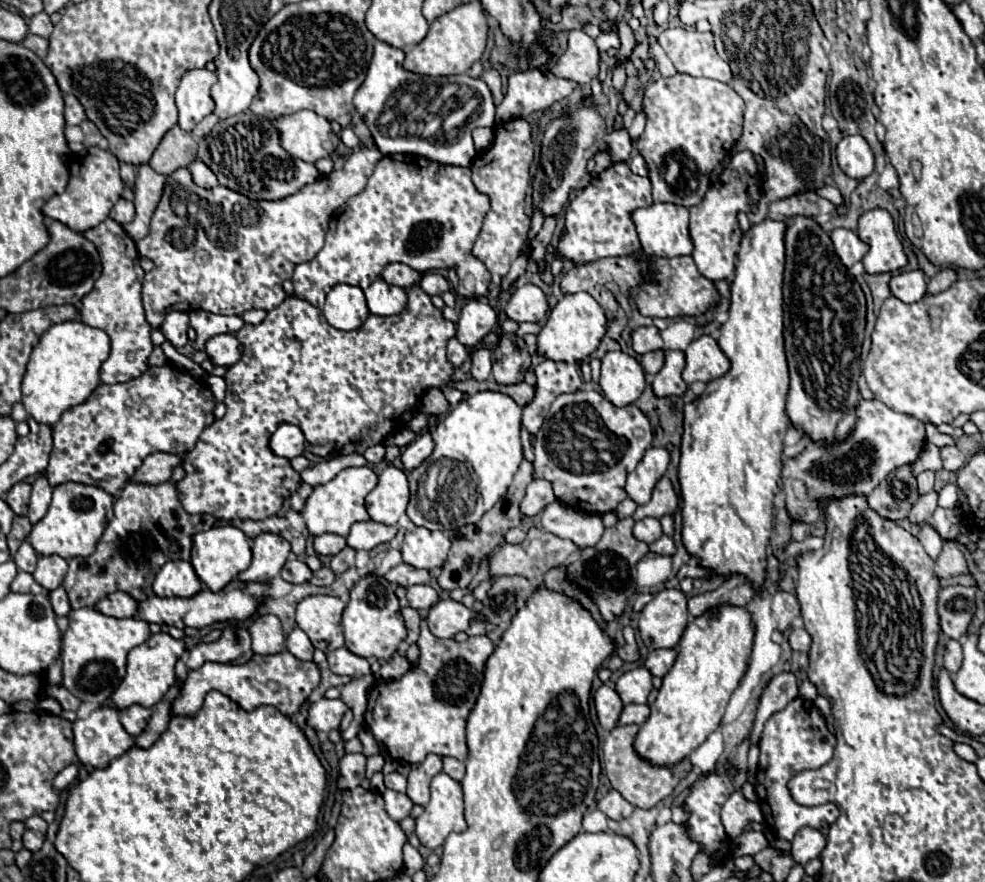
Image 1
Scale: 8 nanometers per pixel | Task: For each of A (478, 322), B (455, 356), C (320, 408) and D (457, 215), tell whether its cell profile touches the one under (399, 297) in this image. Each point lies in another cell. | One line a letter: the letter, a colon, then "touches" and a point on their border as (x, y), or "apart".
A: apart
B: apart
C: touches (394, 314)
D: touches (372, 282)

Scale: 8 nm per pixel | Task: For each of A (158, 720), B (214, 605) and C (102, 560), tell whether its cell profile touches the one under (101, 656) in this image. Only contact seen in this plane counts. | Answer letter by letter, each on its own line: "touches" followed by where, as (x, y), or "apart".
A: apart
B: touches (142, 619)
C: touches (83, 606)

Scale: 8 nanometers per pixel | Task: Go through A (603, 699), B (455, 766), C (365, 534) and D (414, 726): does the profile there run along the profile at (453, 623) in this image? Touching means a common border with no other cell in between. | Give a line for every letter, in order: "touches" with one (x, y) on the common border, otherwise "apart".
A: apart
B: apart
C: apart
D: touches (432, 631)

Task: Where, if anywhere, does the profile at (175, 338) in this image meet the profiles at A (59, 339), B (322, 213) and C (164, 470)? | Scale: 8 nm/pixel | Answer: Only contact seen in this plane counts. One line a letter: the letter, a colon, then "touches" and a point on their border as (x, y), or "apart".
A: apart
B: touches (170, 312)
C: apart

